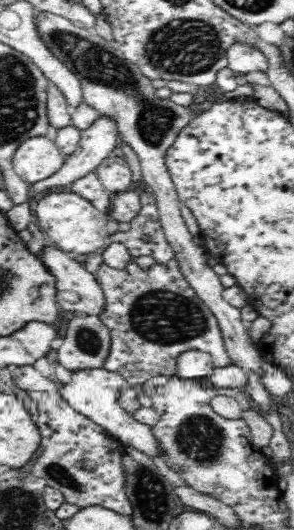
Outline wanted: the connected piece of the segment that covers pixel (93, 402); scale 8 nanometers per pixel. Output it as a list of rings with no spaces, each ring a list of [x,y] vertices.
[[[102,368],[70,370],[70,381],[60,383],[58,392],[67,404],[78,413],[85,415],[94,423],[100,424],[123,446],[132,447],[146,453],[149,457],[158,457],[158,444],[152,436],[149,425],[139,422],[129,412],[118,405],[118,391],[124,385],[124,378]]]

